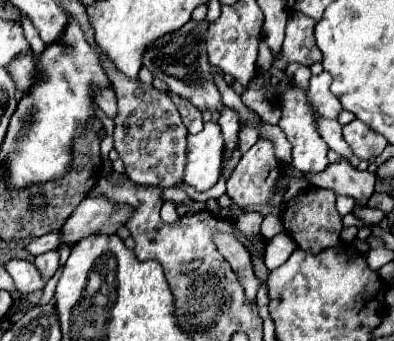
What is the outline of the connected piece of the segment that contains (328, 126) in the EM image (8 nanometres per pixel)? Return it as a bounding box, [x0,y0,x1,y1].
[317,120,369,170]

